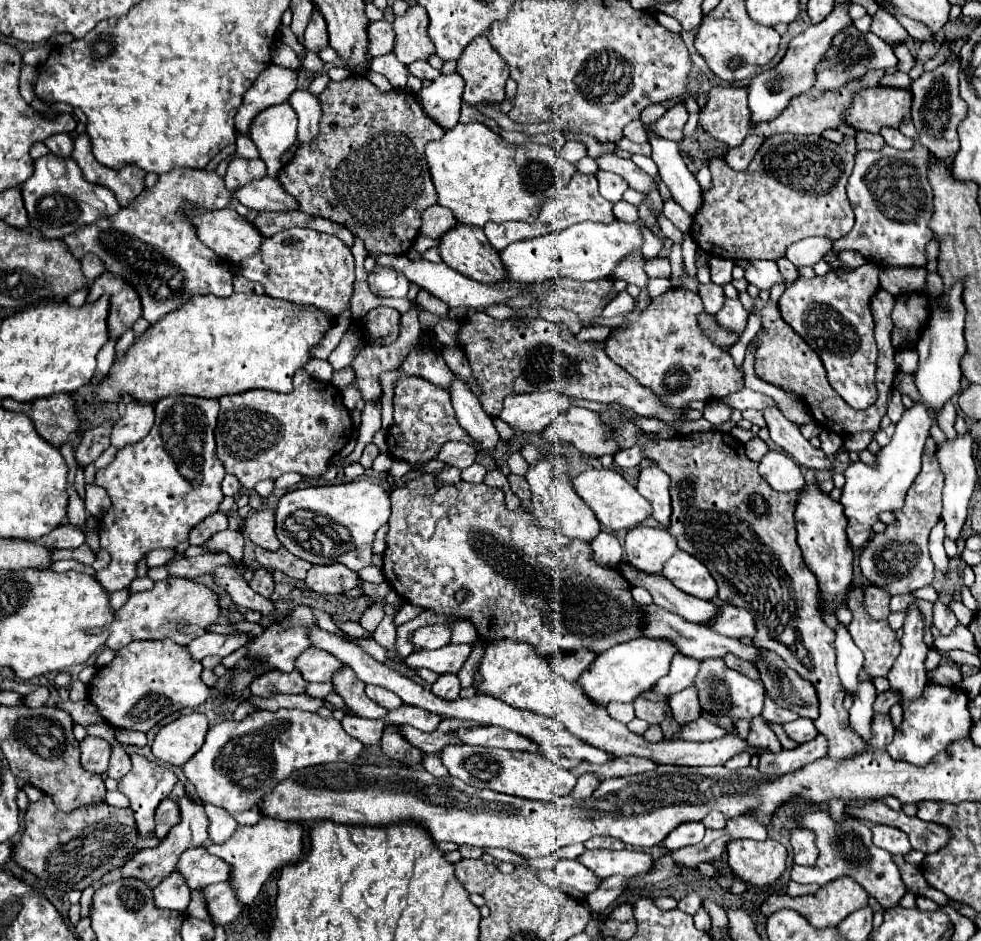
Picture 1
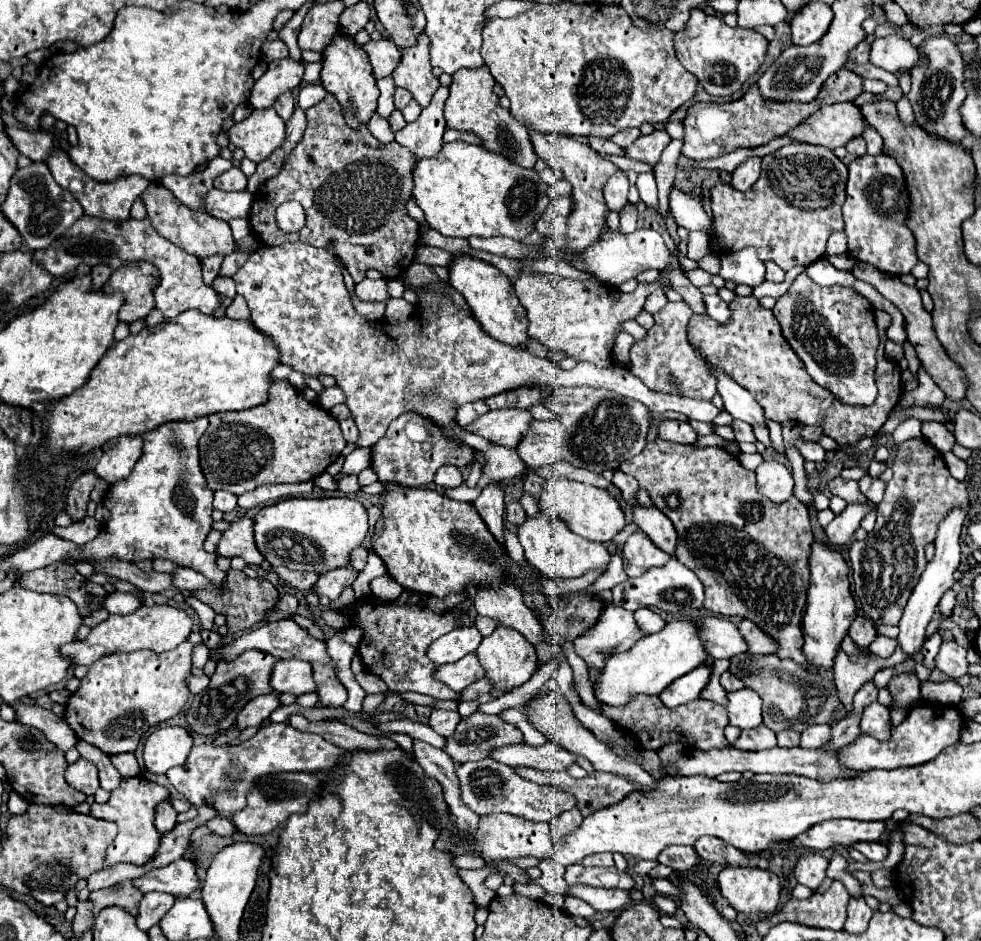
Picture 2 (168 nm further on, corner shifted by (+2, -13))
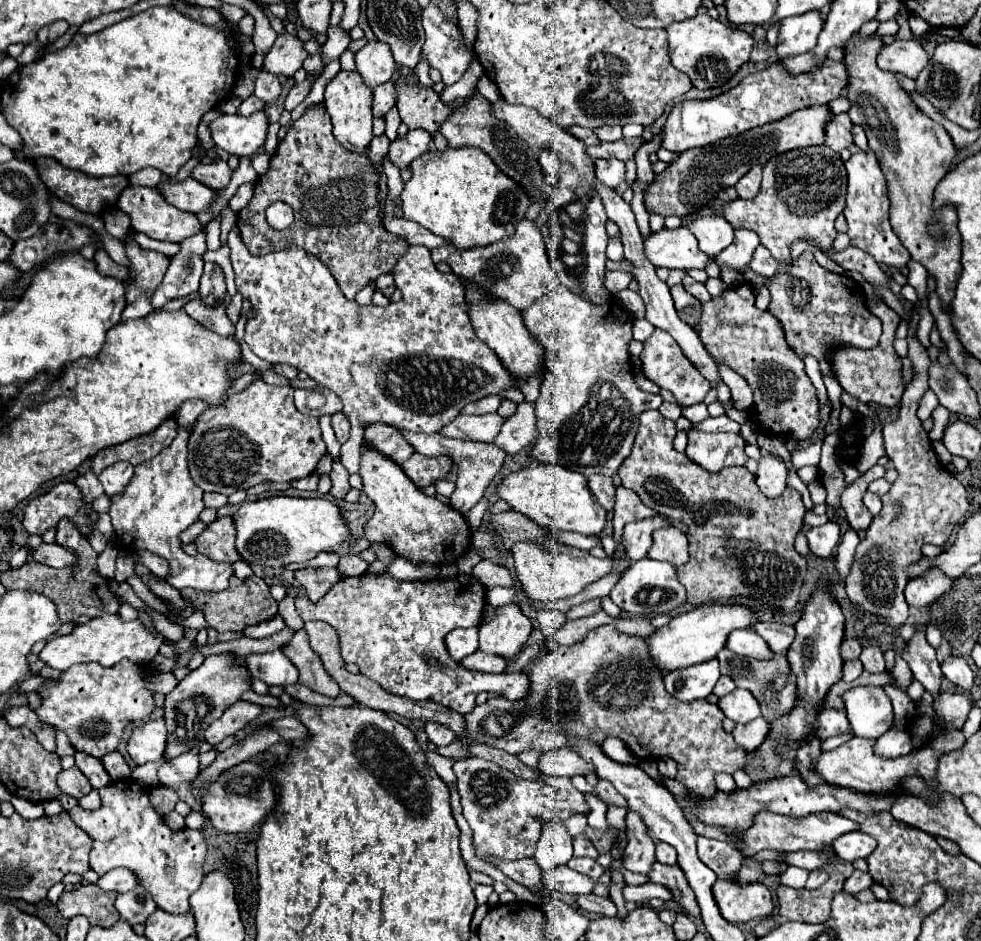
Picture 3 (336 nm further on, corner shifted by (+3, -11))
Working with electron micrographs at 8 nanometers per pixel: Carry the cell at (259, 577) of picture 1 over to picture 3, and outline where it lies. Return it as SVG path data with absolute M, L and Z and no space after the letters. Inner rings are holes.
M232 576L230 586L222 592L200 592L194 588L184 588L180 594L182 594L182 598L190 598L194 602L194 608L204 612L208 626L214 628L218 634L240 632L240 630L244 630L244 626L268 620L268 618L276 616L276 612L278 612L278 602L272 598L270 586L258 576L250 576L250 578Z

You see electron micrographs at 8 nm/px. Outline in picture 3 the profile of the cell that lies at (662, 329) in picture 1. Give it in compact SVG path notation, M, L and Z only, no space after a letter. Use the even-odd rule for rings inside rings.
M654 328L652 336L644 342L644 350L640 354L642 360L642 372L648 380L656 382L660 388L670 390L680 404L684 406L692 406L704 400L704 396L710 390L710 382L706 382L706 378L702 378L702 374L692 366L692 362L682 354L678 342L666 334L666 330L662 328Z

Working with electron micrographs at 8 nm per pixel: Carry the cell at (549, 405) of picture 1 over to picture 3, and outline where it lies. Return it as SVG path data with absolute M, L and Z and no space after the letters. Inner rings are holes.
M458 414L458 418L454 418L454 422L450 422L450 426L442 430L442 434L448 438L458 438L458 440L494 442L504 422L506 418L500 414L482 414L482 416Z

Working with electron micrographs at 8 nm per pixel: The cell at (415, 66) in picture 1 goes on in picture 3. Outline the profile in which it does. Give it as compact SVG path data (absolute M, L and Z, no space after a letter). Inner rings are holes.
M384 82L382 86L374 88L374 104L372 104L372 112L374 116L384 116L390 108L396 106L396 90L394 90L394 82Z

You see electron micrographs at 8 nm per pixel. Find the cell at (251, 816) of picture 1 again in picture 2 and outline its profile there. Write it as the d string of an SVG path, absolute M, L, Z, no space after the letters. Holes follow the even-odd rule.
M215 816L215 818L211 818L205 826L207 826L211 832L219 834L219 836L229 836L229 834L235 832L233 824L231 824L227 818L223 818L223 816Z

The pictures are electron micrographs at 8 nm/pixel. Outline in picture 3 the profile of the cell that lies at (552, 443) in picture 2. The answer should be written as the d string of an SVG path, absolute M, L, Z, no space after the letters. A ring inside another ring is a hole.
M522 402L518 404L518 410L514 416L510 416L494 444L498 444L506 454L514 456L522 450L532 450L532 446L538 440L538 424L534 414L534 402Z

